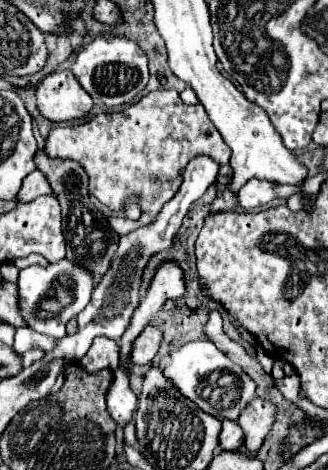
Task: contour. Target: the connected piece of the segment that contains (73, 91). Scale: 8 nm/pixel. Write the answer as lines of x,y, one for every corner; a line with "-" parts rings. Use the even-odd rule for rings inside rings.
68,69
44,77
36,87
36,101
40,113
54,123
82,119
94,107
92,97

